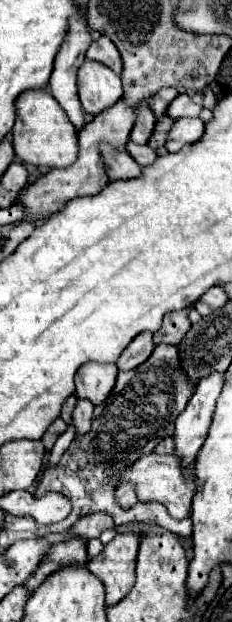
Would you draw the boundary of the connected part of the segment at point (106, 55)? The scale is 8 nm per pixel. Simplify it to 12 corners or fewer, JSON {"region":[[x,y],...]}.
{"region":[[108,37],[94,41],[86,59],[94,59],[122,71],[122,59]]}

